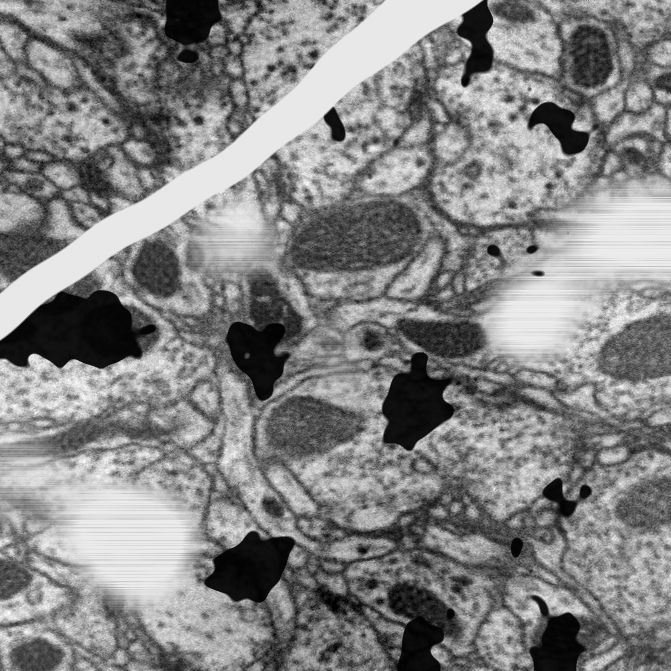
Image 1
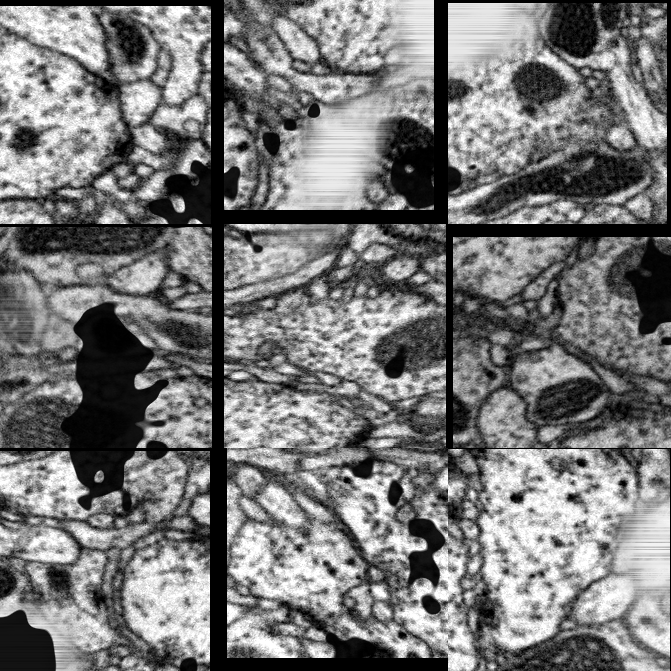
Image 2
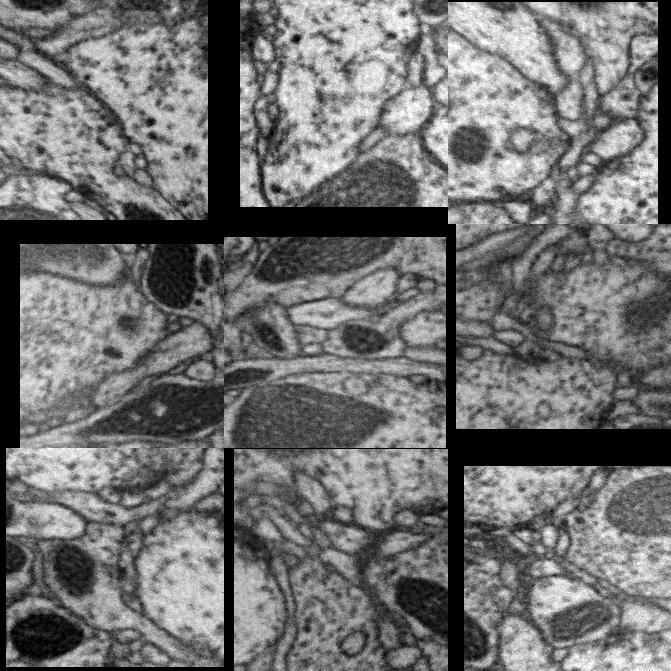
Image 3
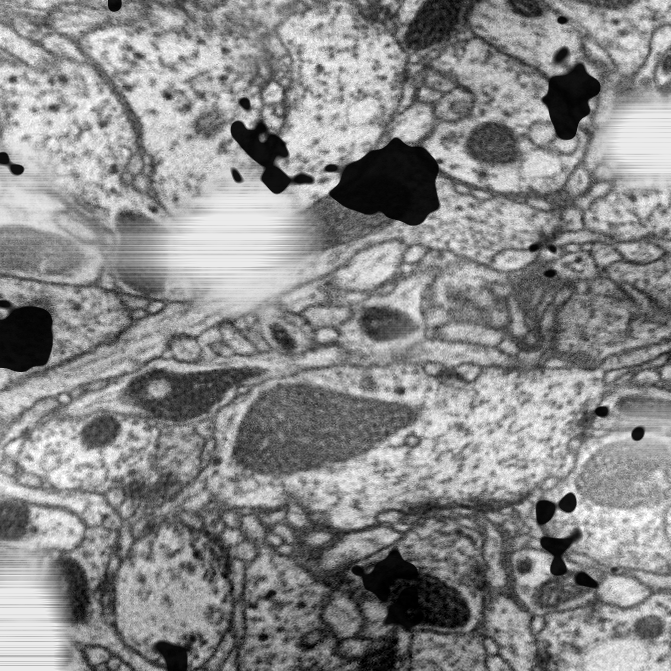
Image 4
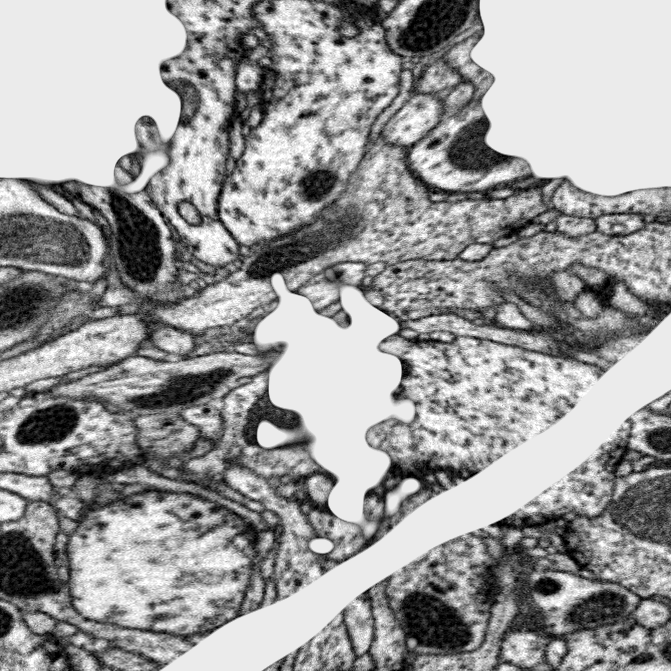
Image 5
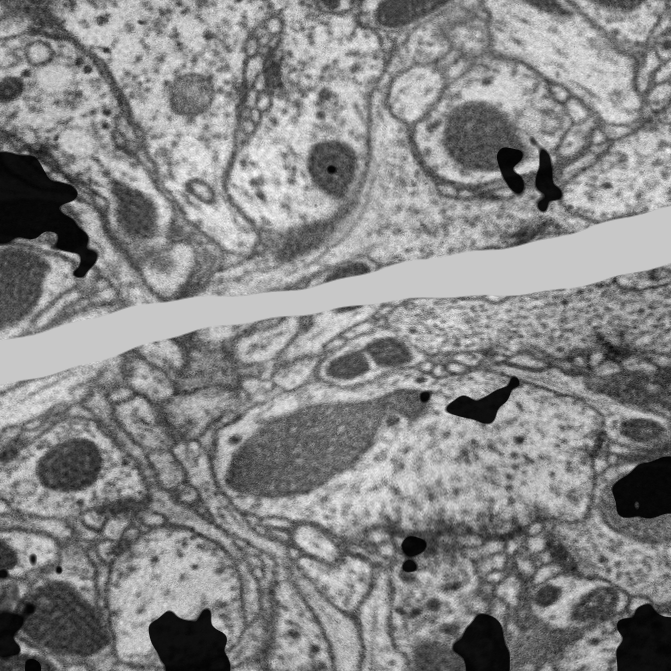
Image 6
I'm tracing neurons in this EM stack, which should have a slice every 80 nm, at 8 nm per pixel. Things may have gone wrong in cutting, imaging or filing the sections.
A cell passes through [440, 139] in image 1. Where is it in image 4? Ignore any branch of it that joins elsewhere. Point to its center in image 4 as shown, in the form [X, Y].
[452, 107]

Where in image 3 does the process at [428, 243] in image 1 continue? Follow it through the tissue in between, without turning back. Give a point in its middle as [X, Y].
[376, 289]

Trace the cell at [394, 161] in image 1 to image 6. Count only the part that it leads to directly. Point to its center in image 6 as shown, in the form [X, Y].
[411, 94]

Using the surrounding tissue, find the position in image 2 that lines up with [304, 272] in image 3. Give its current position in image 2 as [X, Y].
[58, 249]

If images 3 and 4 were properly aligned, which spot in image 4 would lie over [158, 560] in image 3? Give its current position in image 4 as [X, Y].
[138, 576]

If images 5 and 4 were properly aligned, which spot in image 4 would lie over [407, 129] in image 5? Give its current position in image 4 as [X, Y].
[416, 125]

